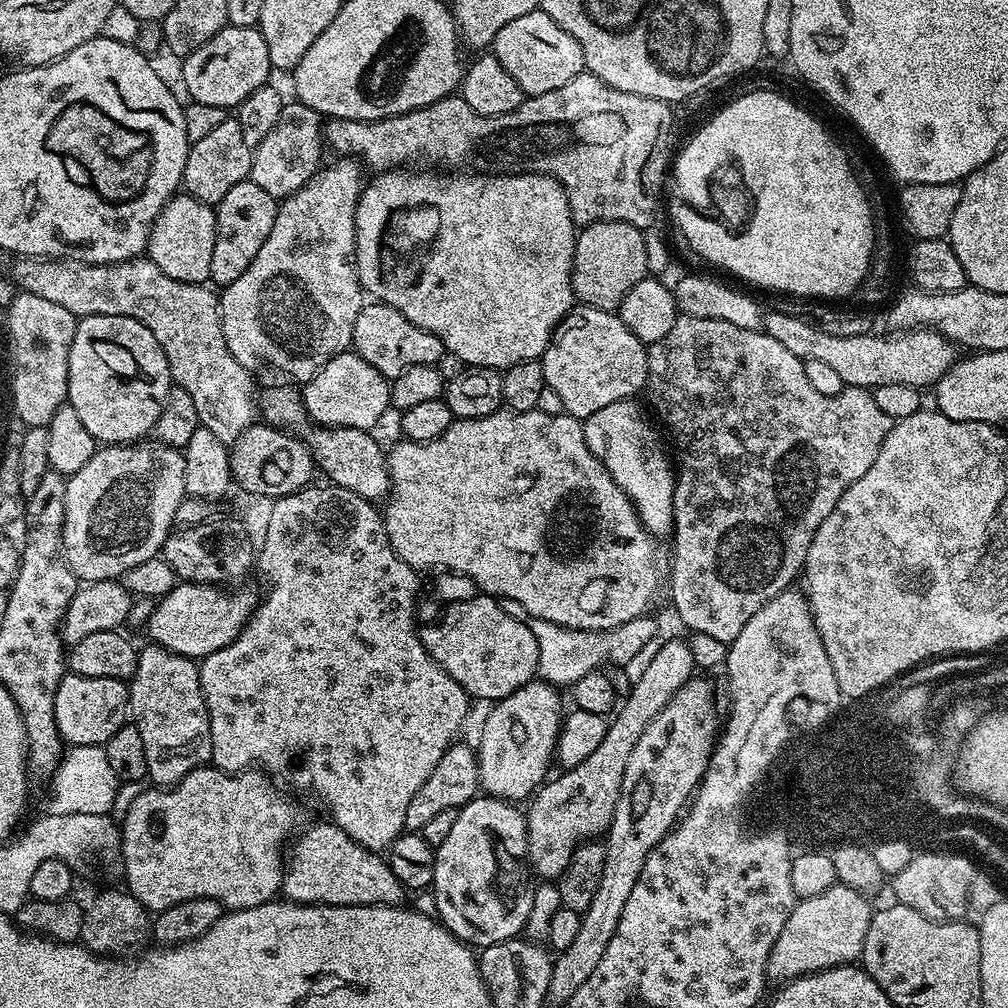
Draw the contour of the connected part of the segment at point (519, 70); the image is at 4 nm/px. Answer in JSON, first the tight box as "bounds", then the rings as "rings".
{"bounds":[490,11,585,97],"rings":[[[542,11],[522,14],[522,18],[514,18],[514,22],[506,22],[502,30],[492,39],[490,45],[491,55],[506,66],[506,74],[518,82],[525,97],[546,94],[546,90],[558,90],[558,86],[566,86],[570,78],[585,71],[582,46]]]}

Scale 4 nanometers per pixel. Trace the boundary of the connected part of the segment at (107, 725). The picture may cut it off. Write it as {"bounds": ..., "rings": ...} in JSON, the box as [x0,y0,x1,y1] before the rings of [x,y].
{"bounds":[54,674,129,745],"rings":[[[66,674],[54,694],[54,722],[65,745],[105,745],[129,719],[128,684],[114,678],[86,678]]]}

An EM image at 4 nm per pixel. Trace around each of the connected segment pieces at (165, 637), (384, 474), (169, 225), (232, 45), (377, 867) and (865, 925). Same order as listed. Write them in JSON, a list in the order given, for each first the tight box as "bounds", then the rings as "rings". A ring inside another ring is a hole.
[{"bounds":[146,583,258,658],"rings":[[[177,583],[176,587],[156,601],[156,609],[151,614],[146,627],[147,639],[151,643],[183,656],[203,658],[222,650],[243,630],[252,613],[256,611],[258,596],[248,588],[236,586],[233,592],[215,584]]]},{"bounds":[306,427,392,502],"rings":[[[309,427],[306,443],[312,450],[321,473],[329,476],[331,483],[337,488],[345,488],[358,494],[364,500],[380,502],[387,497],[392,479],[388,473],[388,458],[385,449],[380,449],[378,441],[372,437],[371,431],[362,428],[321,428]]]},{"bounds":[146,194,216,284],"rings":[[[177,194],[158,214],[150,230],[146,256],[162,270],[162,274],[170,274],[170,278],[178,282],[202,284],[210,274],[215,237],[216,214],[213,205],[204,204],[187,194]]]},{"bounds":[183,26,274,109],"rings":[[[229,26],[218,30],[210,42],[198,46],[190,55],[183,57],[184,88],[191,99],[206,106],[222,106],[235,109],[254,90],[269,83],[268,75],[274,72],[270,62],[270,50],[266,50],[266,38],[262,38],[259,27],[243,28]]]},{"bounds":[282,822,402,906],"rings":[[[331,822],[312,824],[302,832],[291,841],[284,870],[282,892],[292,903],[330,906],[396,906],[401,903],[402,889],[398,878],[394,878],[394,870],[390,870],[381,853],[354,842],[346,830]]]},{"bounds":[768,882,874,982],"rings":[[[839,882],[822,894],[814,894],[814,898],[797,899],[778,942],[774,942],[774,950],[770,950],[768,980],[787,982],[844,964],[855,965],[864,955],[866,930],[870,930],[872,921],[874,908],[868,904],[869,897]]]}]

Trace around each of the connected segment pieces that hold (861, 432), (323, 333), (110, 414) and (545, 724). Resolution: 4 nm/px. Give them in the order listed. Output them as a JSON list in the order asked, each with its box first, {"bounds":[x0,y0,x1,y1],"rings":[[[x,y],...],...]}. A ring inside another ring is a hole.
[{"bounds":[646,314,894,645],"rings":[[[683,314],[677,315],[674,326],[670,326],[670,330],[666,333],[666,338],[658,338],[658,342],[647,345],[648,350],[648,383],[646,385],[646,393],[648,392],[648,400],[652,403],[651,411],[664,419],[664,424],[668,427],[668,432],[672,435],[671,447],[674,449],[674,464],[676,473],[676,489],[674,490],[674,518],[672,519],[672,530],[670,533],[670,541],[672,540],[672,604],[676,607],[676,616],[689,628],[689,633],[701,632],[708,634],[711,638],[718,638],[719,642],[731,645],[733,640],[738,638],[738,634],[742,634],[742,626],[746,626],[746,622],[750,622],[750,618],[754,618],[754,614],[758,614],[758,610],[762,610],[762,606],[766,606],[766,602],[770,602],[770,598],[774,598],[785,588],[793,583],[792,579],[801,575],[804,559],[810,550],[810,542],[814,542],[814,534],[818,530],[818,526],[822,526],[822,522],[830,514],[830,510],[834,510],[834,506],[838,506],[838,498],[842,498],[844,491],[854,482],[858,482],[858,478],[862,478],[862,474],[866,474],[866,470],[870,470],[870,466],[874,466],[874,458],[878,458],[878,450],[882,450],[882,442],[886,442],[886,434],[890,434],[894,421],[886,414],[882,414],[882,409],[878,407],[878,402],[874,402],[871,391],[865,387],[847,387],[836,396],[827,396],[819,390],[814,390],[814,386],[810,386],[810,378],[806,378],[806,370],[804,369],[804,360],[796,357],[782,346],[781,342],[772,338],[770,334],[761,330],[742,330],[742,326],[733,326],[731,322],[722,322],[718,318],[694,318]]]},{"bounds":[219,158,366,382],"rings":[[[340,158],[329,168],[321,167],[302,190],[279,201],[270,238],[258,250],[258,258],[250,262],[246,274],[223,285],[219,293],[222,338],[226,338],[230,354],[238,358],[242,367],[252,370],[256,363],[269,364],[289,381],[306,382],[330,358],[351,349],[354,318],[358,318],[366,303],[366,293],[360,286],[354,263],[356,203],[362,191],[359,167],[355,159]]]},{"bounds":[67,316,173,446],"rings":[[[85,316],[77,323],[74,342],[70,346],[67,403],[74,406],[74,411],[78,414],[79,420],[82,421],[82,426],[86,426],[86,430],[90,430],[92,437],[101,445],[132,446],[137,442],[143,441],[147,437],[144,435],[147,432],[149,435],[155,429],[158,418],[162,414],[164,404],[168,401],[168,396],[171,394],[173,387],[170,366],[166,362],[166,354],[162,354],[162,346],[158,346],[158,338],[154,338],[154,334],[150,334],[150,330],[146,330],[146,326],[142,326],[142,322],[138,322],[134,318],[126,318],[125,316]]]},{"bounds":[476,679,562,802],"rings":[[[533,679],[531,684],[514,690],[505,700],[497,700],[490,710],[490,718],[483,727],[479,747],[476,748],[476,761],[480,775],[480,787],[487,795],[497,800],[509,802],[527,801],[545,783],[549,775],[548,767],[553,767],[556,755],[556,739],[560,737],[562,711],[560,712],[560,696],[555,687],[543,680]]]}]

